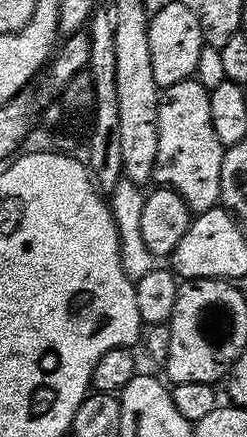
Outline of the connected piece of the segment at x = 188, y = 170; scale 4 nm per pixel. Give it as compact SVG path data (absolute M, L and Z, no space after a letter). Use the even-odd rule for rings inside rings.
M194 77L164 88L157 100L159 149L155 153L152 182L179 193L193 213L218 206L221 197L219 173L225 148L215 137L215 125L211 125L209 93L210 88Z

